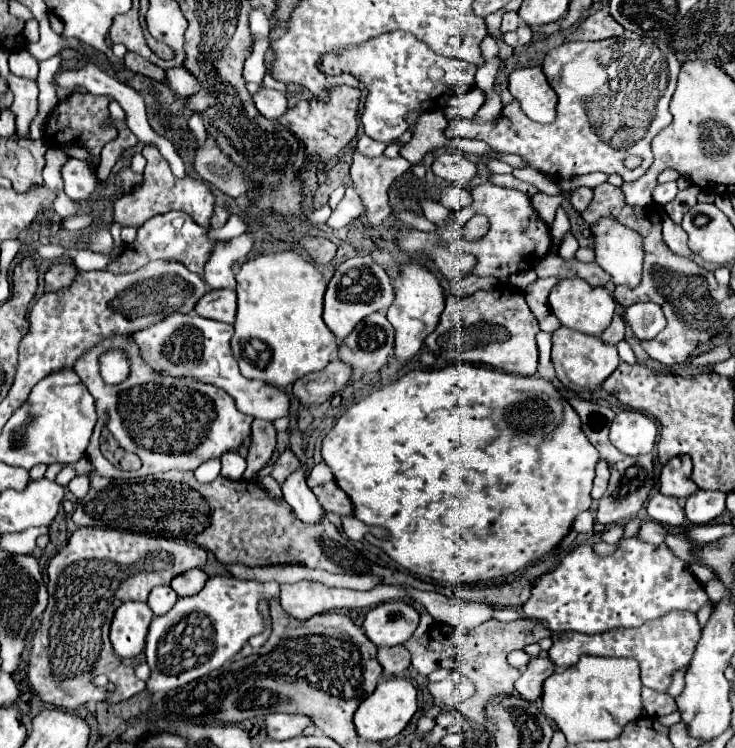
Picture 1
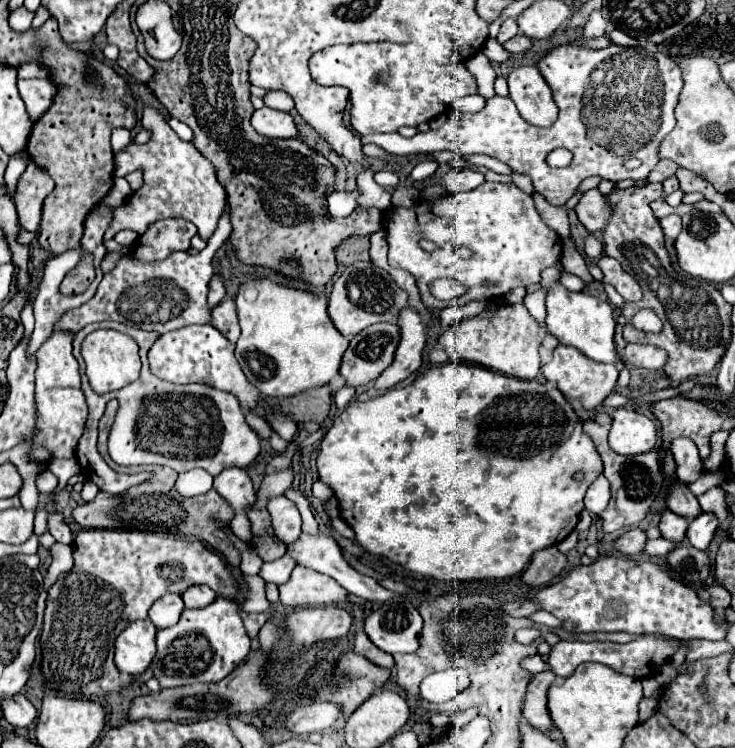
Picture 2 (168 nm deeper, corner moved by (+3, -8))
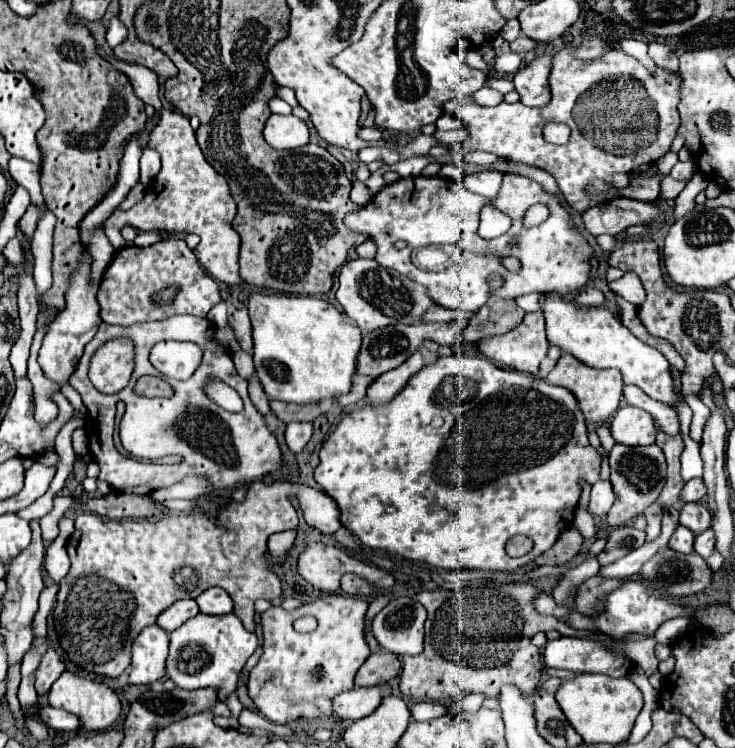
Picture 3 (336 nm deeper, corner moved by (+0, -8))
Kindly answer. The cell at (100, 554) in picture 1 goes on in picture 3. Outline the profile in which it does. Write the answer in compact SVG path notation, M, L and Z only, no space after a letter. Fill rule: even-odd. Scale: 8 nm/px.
M256 480L250 484L248 488L248 496L246 496L246 502L242 504L236 504L232 502L226 510L218 510L216 518L210 518L208 514L202 514L202 512L194 512L194 514L166 514L162 518L142 518L142 519L123 519L120 520L102 520L98 518L96 514L78 514L76 516L76 530L74 534L70 536L68 540L68 556L70 556L70 572L66 574L66 578L60 580L60 590L58 590L58 596L56 596L56 608L54 608L54 630L56 630L56 636L58 636L58 644L64 652L64 656L76 664L80 670L86 670L86 672L92 672L96 676L106 676L106 678L118 678L130 664L130 644L132 640L138 636L138 632L144 628L144 626L150 626L156 622L156 616L166 610L170 604L174 604L176 600L182 600L182 598L196 598L198 594L202 594L206 588L212 588L212 586L218 586L218 588L224 588L232 602L234 602L234 612L236 616L244 622L244 626L248 630L254 630L256 622L254 622L254 602L258 598L264 598L264 600L272 600L272 598L278 598L280 596L280 580L278 576L270 570L270 562L268 562L268 556L266 556L266 540L272 532L280 532L280 530L292 530L298 526L298 516L296 516L296 510L292 508L290 500L288 500L288 494L292 494L292 484L290 482L272 482L272 484L264 484L262 480ZM214 520L232 520L232 530L226 530L222 528L218 522Z

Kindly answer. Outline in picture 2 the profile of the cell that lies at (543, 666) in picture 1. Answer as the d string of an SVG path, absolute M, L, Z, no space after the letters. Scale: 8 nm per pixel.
M551 670L535 674L527 686L527 694L525 694L525 706L523 706L523 716L527 718L527 722L541 730L541 732L549 732L553 728L553 720L549 716L549 708L547 708L547 688L551 686L551 682L555 680L555 674Z

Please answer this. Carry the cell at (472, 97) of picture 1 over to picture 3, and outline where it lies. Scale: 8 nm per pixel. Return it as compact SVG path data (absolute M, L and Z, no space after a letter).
M484 86L484 88L480 88L478 92L472 94L472 100L478 106L496 106L496 104L502 102L502 94L496 92L496 90L492 90L492 88L488 88L488 86Z

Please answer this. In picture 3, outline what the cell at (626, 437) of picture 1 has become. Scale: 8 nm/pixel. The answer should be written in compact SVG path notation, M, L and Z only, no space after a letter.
M622 406L616 410L610 422L610 432L612 438L624 446L650 446L656 442L652 416L634 406Z

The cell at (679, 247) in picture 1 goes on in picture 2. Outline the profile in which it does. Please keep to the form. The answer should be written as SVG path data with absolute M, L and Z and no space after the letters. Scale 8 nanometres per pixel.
M669 214L661 220L661 228L669 240L675 240L675 234L681 232L681 218L677 214Z

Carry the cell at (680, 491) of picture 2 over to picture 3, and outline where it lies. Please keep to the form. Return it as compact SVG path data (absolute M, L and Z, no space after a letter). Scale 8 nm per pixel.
M686 502L680 510L680 524L690 528L694 534L710 528L710 520L712 520L712 514L704 504Z

